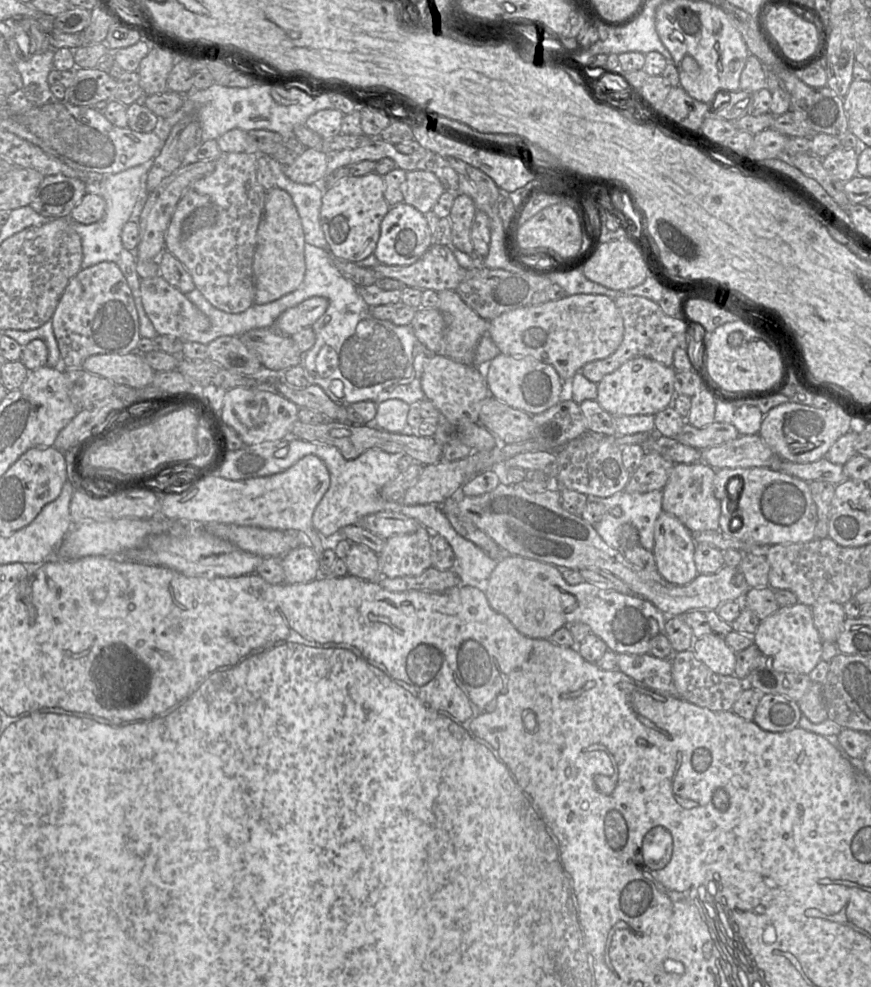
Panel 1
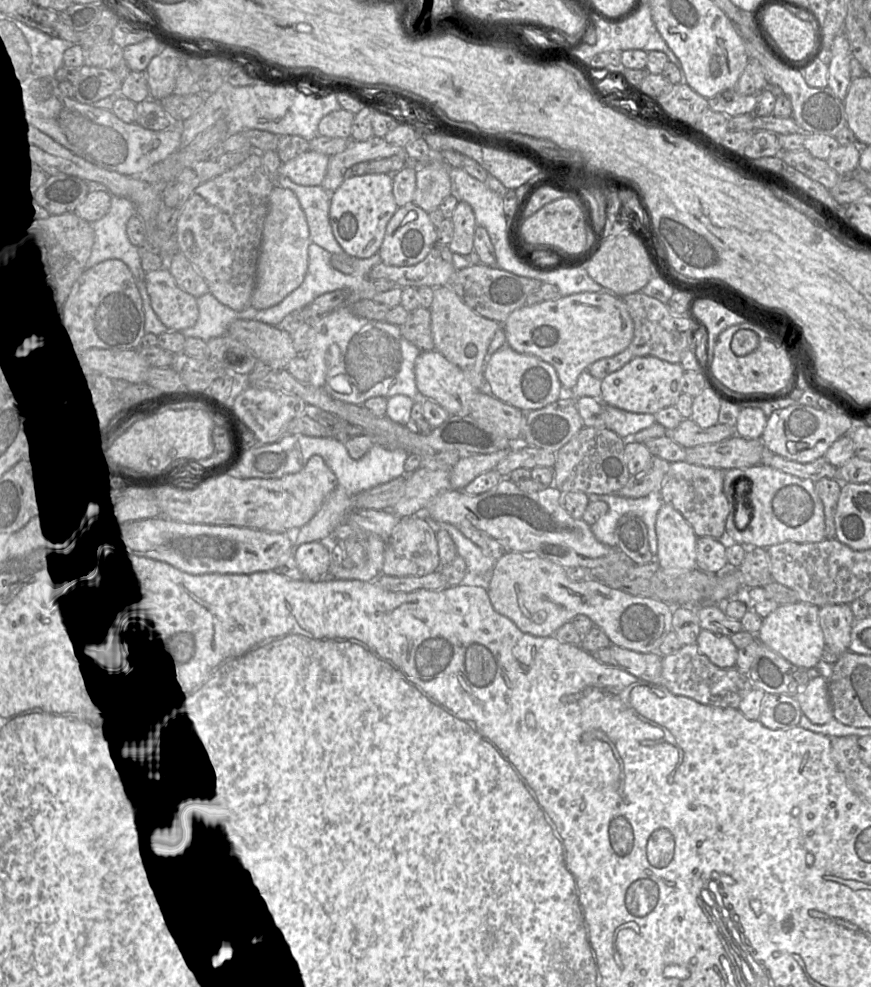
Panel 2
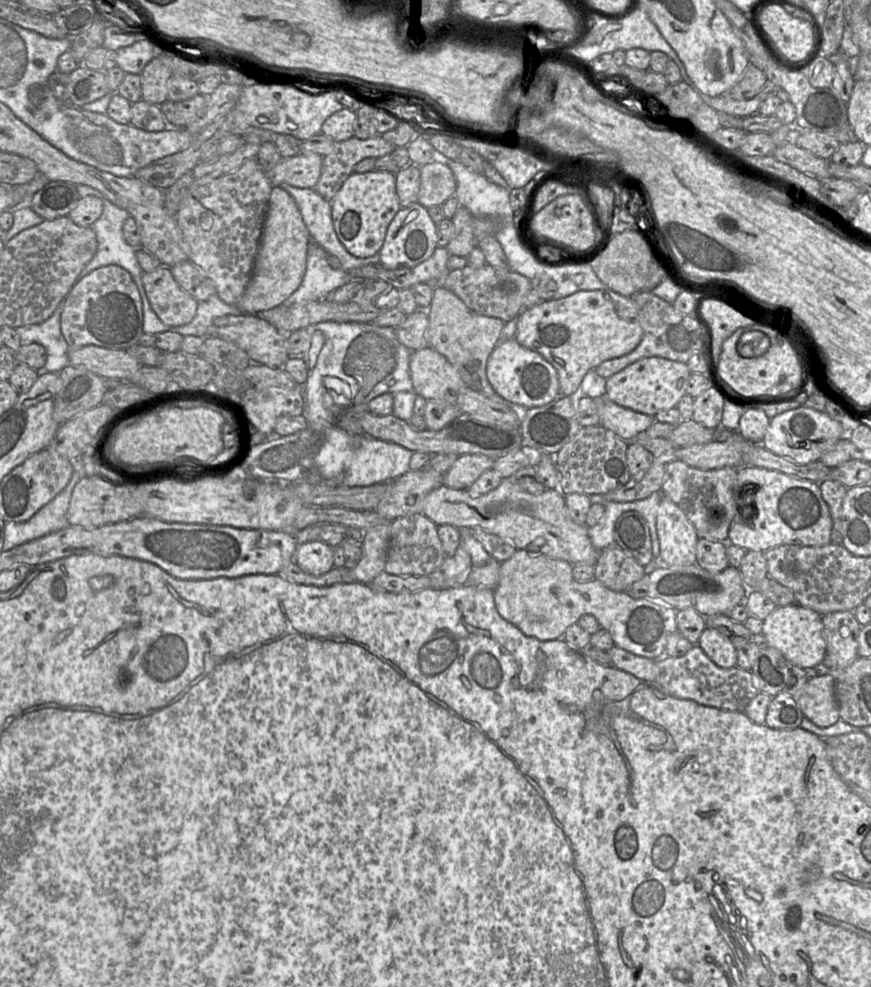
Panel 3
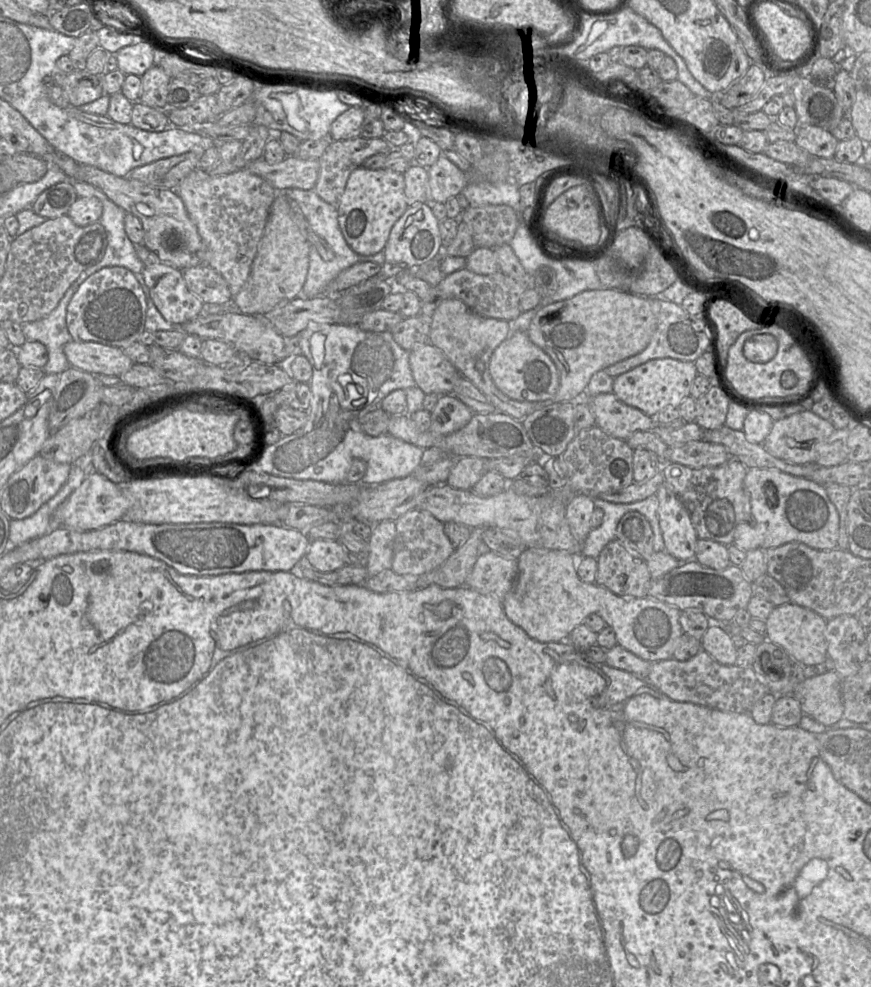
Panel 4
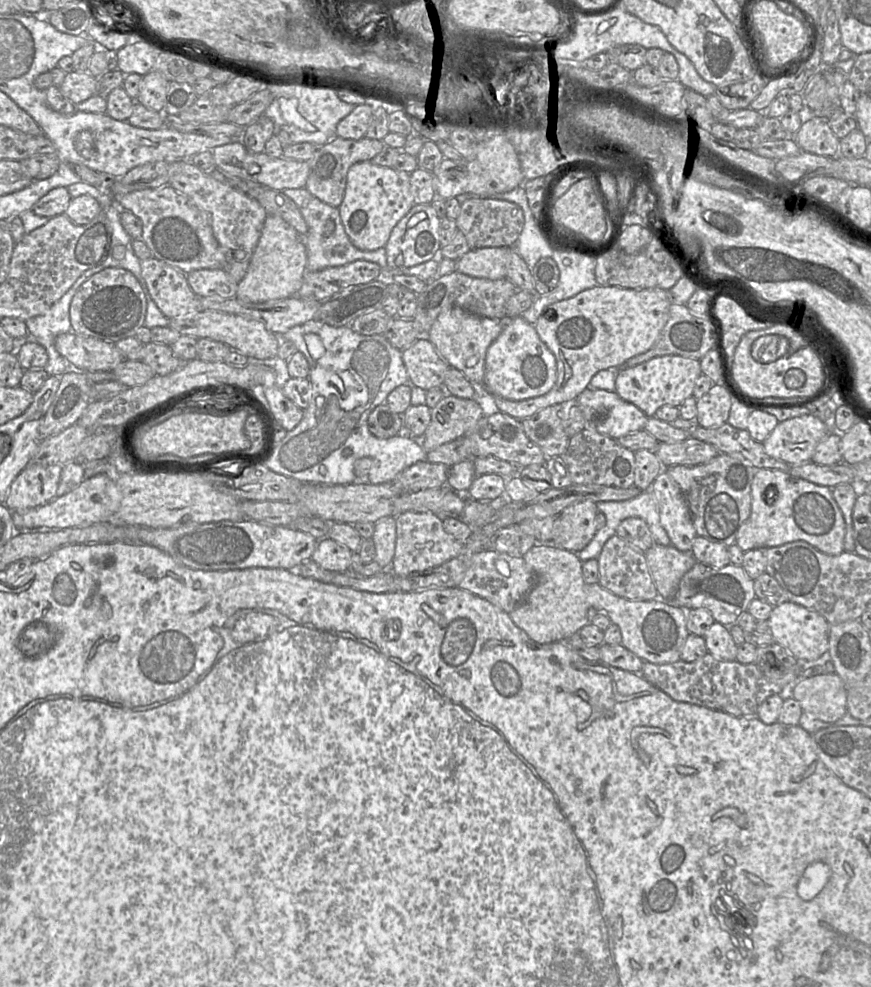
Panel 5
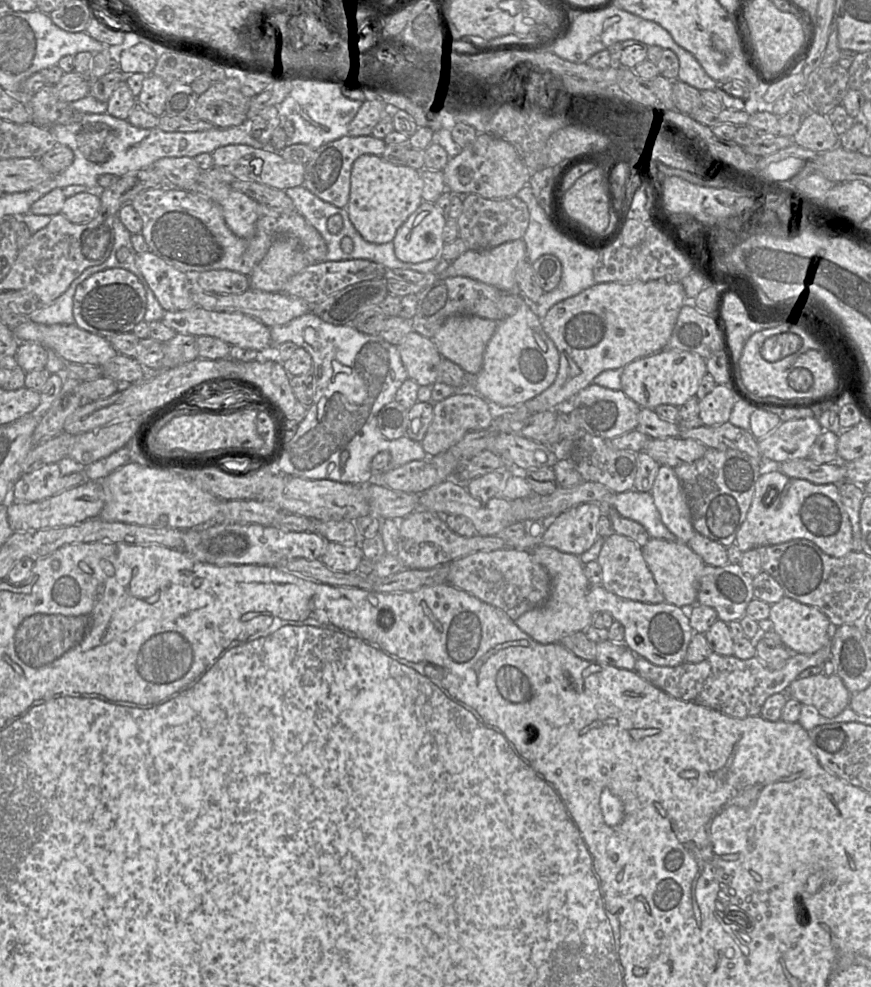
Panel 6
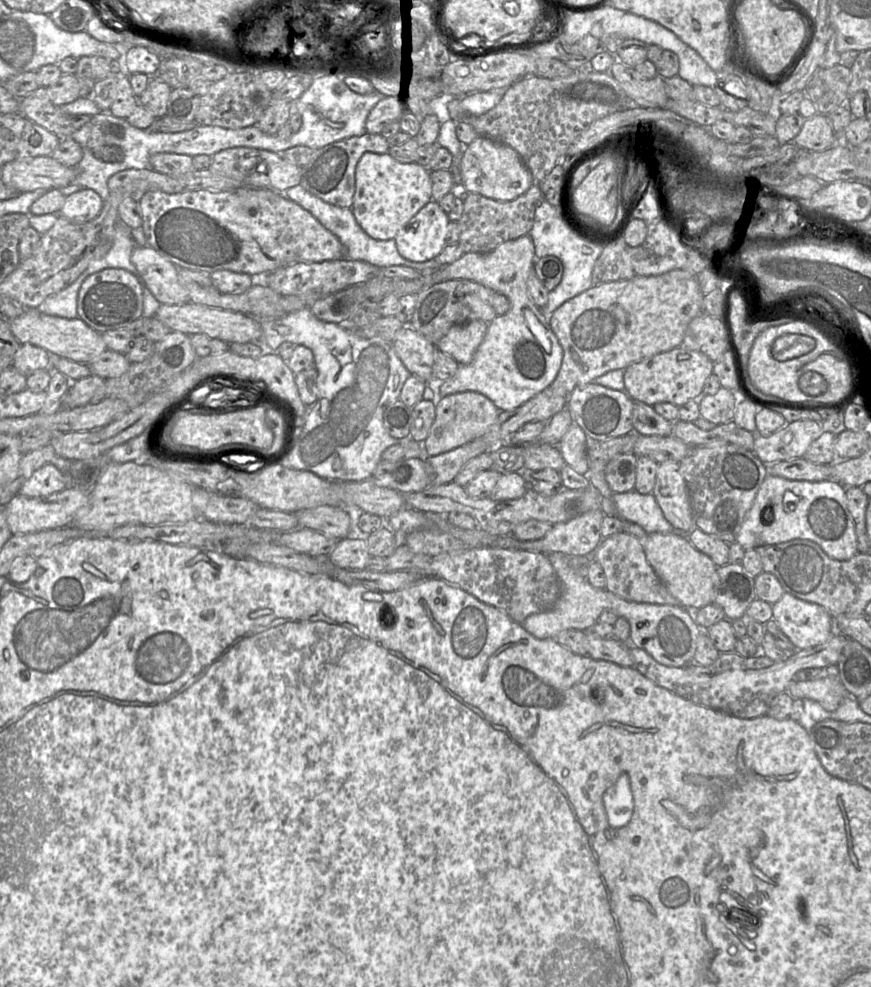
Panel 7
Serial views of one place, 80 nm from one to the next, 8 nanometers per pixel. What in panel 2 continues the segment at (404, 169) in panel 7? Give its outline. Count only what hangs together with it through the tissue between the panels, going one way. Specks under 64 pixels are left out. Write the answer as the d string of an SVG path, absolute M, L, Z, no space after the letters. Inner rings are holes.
M377 173L348 177L331 193L329 221L337 242L348 255L366 259L378 253L387 224L398 209L392 175Z

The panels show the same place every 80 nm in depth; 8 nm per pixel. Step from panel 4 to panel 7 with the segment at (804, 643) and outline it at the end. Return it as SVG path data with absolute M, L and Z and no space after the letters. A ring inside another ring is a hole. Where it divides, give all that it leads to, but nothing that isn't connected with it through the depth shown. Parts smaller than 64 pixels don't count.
M785 592L772 604L772 620L790 639L796 650L821 645L836 632L834 619L822 606Z

